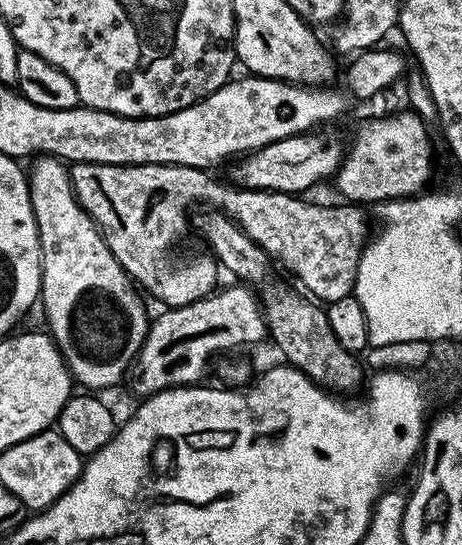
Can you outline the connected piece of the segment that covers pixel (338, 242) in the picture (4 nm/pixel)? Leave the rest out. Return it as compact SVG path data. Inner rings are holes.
M76 163L69 172L74 196L93 217L112 257L120 261L126 274L143 292L151 291L167 308L192 305L205 295L215 294L219 286L220 267L213 254L198 255L183 263L166 260L170 246L185 233L186 227L188 231L186 206L193 199L210 199L211 208L230 216L253 243L261 245L271 260L278 262L279 259L315 300L329 305L348 297L354 290L358 262L368 242L366 215L361 206L317 207L314 203L306 204L302 200L305 198L283 191L243 189L238 185L225 187L210 179L209 170L167 163L135 167Z

